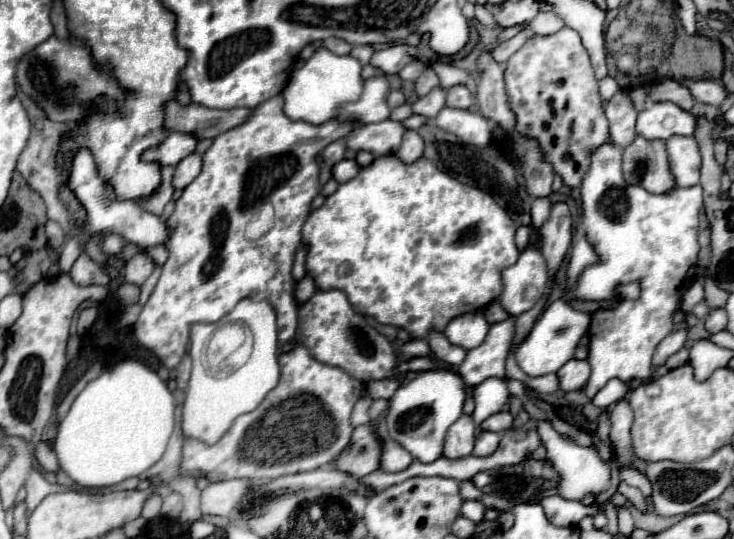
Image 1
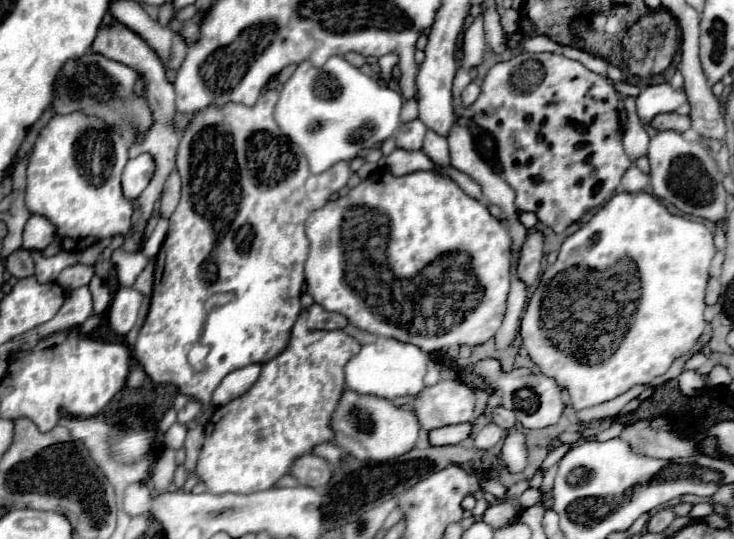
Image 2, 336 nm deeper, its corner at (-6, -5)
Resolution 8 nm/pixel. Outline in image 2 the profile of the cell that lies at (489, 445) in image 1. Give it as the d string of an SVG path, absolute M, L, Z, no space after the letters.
M489 423L477 433L477 437L471 443L479 451L489 451L501 441L501 435L503 435L503 429L499 425L495 425L495 423Z

